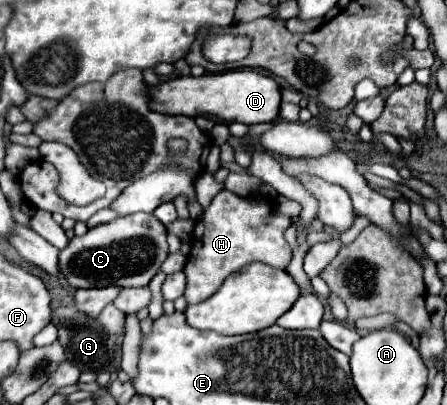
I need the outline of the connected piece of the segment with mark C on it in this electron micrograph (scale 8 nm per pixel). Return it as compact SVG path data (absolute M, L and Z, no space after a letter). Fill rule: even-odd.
M131 214L123 218L115 218L107 224L91 228L85 236L73 236L69 246L59 252L59 270L67 278L67 282L75 288L105 288L105 286L147 286L151 278L159 272L161 264L167 258L167 230L153 214Z

